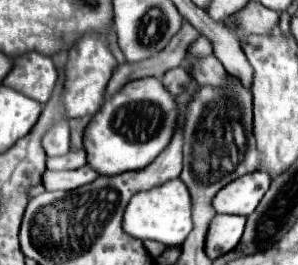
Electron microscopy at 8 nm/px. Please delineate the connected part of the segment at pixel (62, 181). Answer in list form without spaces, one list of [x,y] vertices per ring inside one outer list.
[[[84,165],[74,171],[46,171],[42,183],[48,191],[72,191],[92,183],[96,177],[98,173],[90,165]]]

